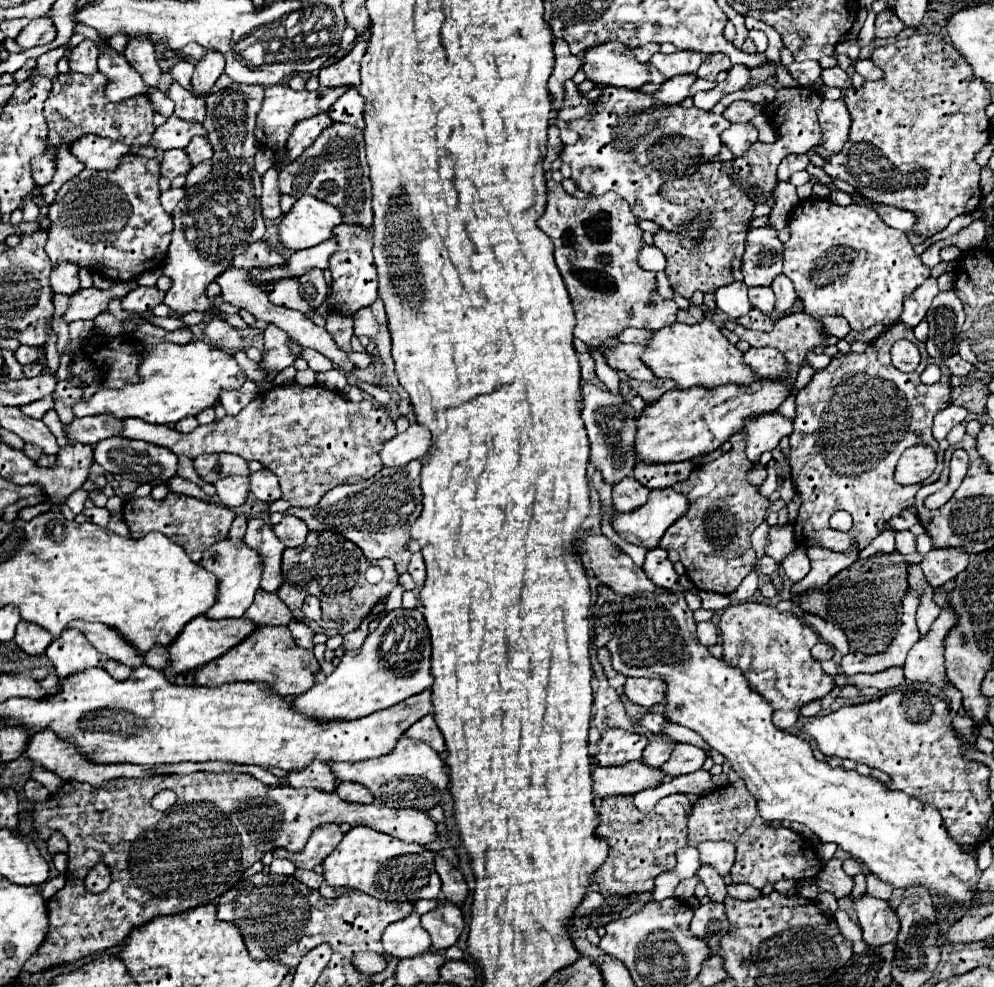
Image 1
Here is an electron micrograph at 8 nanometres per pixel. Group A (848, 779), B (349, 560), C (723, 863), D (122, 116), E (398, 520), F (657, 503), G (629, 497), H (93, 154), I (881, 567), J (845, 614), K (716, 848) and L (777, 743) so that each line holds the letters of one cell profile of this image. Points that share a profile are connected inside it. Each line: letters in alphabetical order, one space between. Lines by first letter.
A L
B
C K
D
E
F
G
H
I J

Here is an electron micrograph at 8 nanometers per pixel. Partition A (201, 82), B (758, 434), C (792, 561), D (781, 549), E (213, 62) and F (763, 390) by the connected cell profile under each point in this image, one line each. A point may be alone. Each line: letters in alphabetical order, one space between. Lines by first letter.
A E
B
C
D
F

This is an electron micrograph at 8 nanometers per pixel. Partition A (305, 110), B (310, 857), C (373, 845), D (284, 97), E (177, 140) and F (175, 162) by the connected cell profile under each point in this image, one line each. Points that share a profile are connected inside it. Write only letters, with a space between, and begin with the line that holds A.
A D
B
C
E
F

